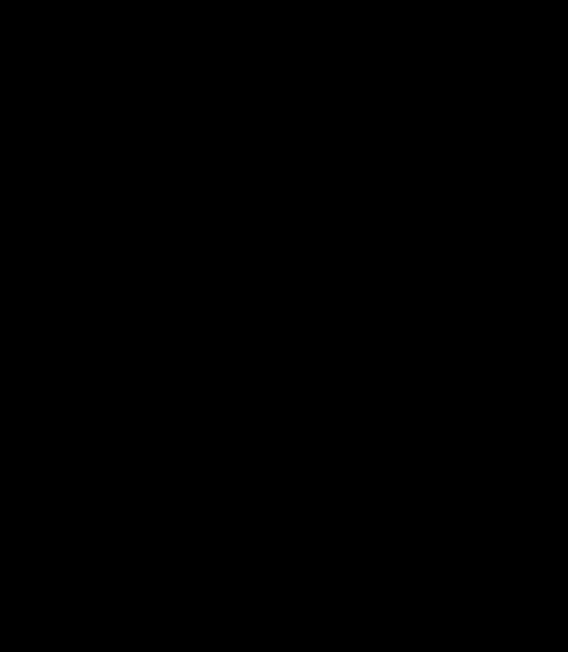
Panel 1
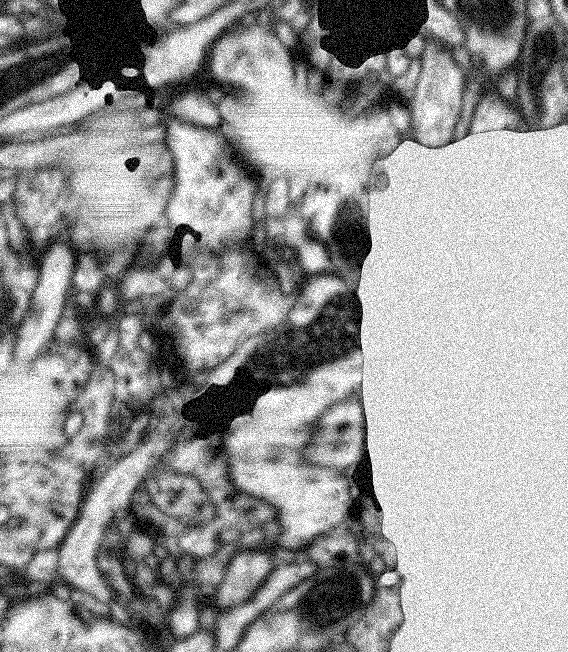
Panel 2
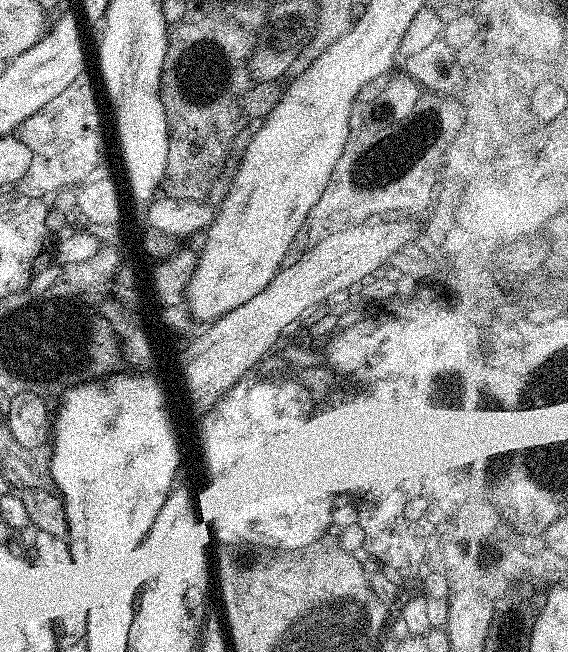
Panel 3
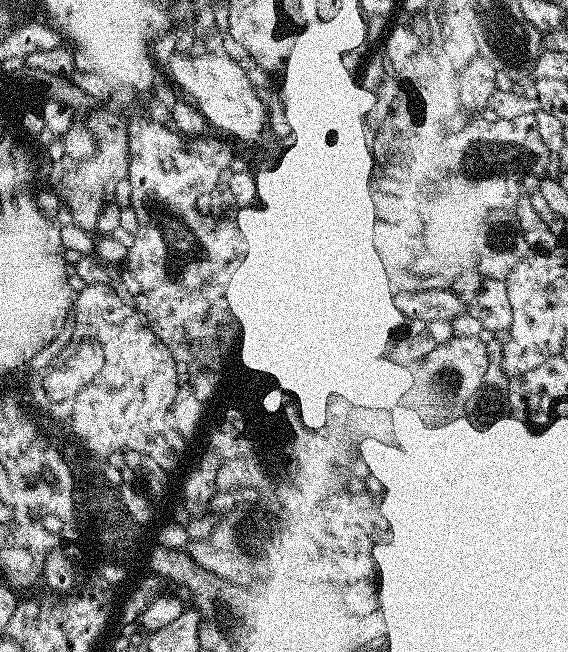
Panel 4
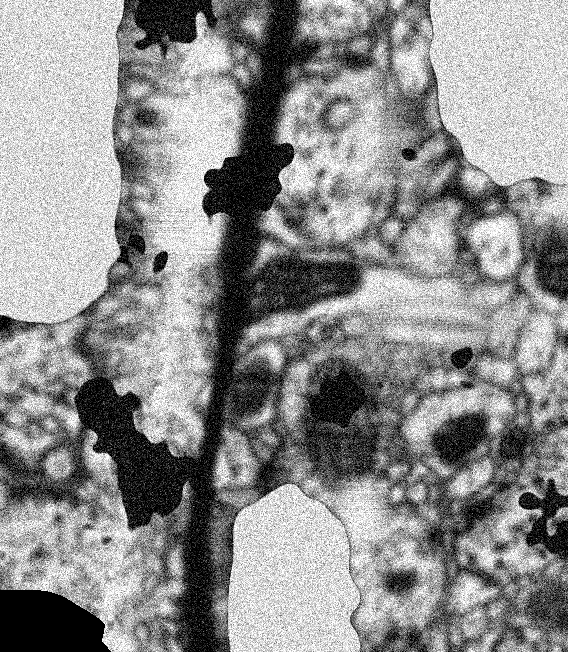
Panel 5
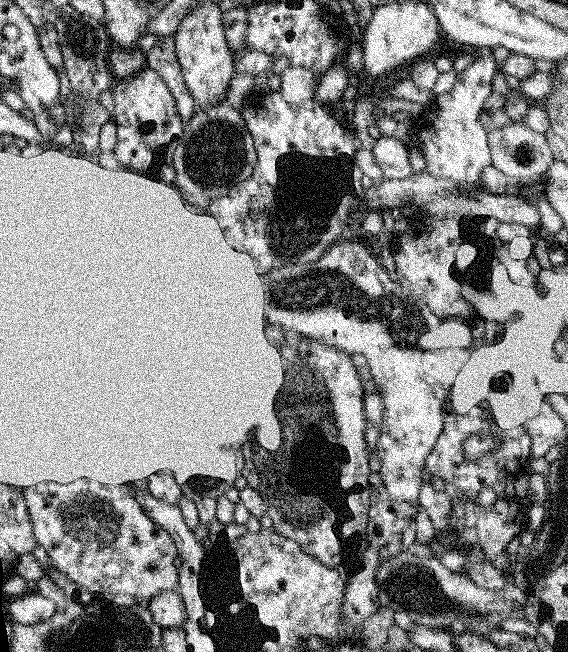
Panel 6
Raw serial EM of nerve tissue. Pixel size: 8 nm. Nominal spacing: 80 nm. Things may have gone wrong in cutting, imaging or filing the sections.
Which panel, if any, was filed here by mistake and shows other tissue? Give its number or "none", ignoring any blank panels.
3

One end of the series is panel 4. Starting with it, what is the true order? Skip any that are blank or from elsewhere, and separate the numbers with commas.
4, 5, 2, 6

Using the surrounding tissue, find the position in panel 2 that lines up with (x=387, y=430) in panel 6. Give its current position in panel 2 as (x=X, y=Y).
(x=330, y=462)

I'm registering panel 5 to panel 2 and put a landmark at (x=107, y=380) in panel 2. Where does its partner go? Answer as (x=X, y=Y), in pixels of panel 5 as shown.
(x=149, y=287)

